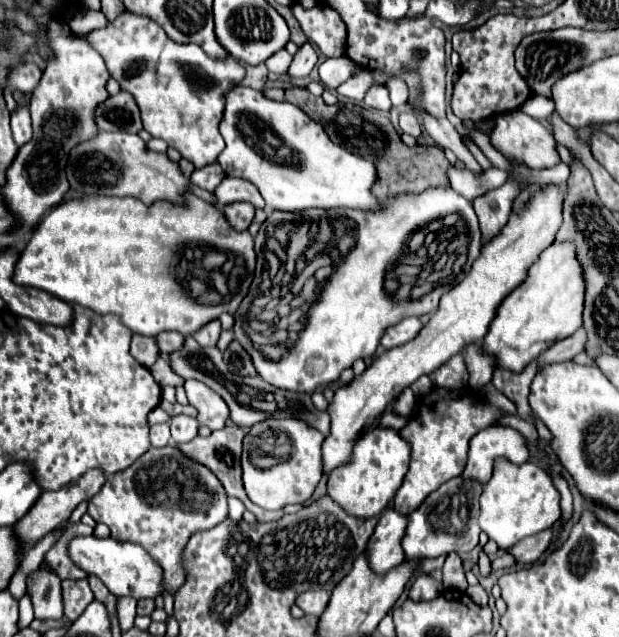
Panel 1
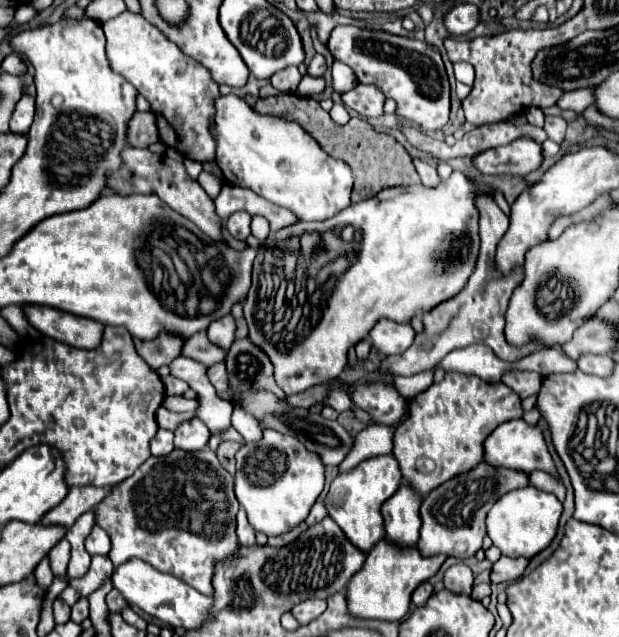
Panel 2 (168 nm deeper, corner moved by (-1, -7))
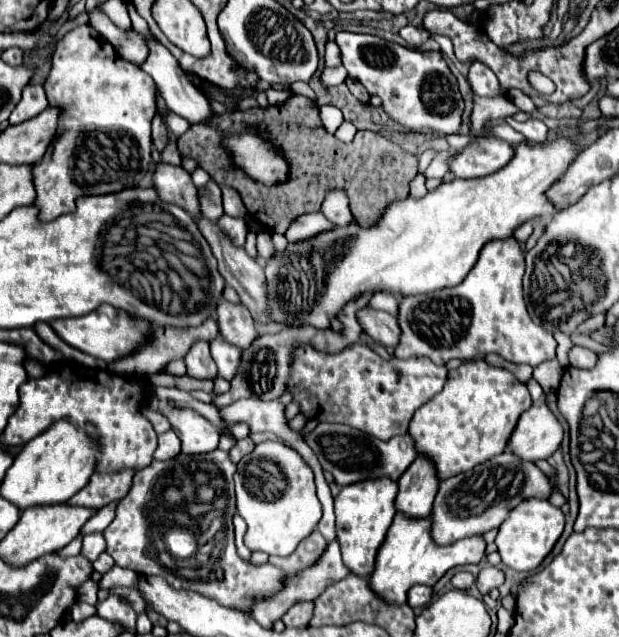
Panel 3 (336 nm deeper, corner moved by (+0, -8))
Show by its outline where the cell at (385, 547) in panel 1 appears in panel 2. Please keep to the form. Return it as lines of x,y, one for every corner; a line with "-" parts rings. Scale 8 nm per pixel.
406,484
400,486
400,490
384,502
382,516
384,516
384,530
386,540
400,546
400,548
412,548
418,542
418,504
420,496
408,488

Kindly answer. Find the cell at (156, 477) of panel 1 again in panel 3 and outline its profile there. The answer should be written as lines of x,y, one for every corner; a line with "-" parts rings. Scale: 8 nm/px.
215,449
203,455
181,453
173,461
151,461
151,465
139,469
133,477
133,487
125,499
119,501
117,515
111,525
103,531
107,541
107,553
115,559
115,565
137,565
129,567
139,575
163,577
175,589
189,589
213,597
217,603
249,611
257,599
269,599
285,587
287,575
269,563
251,565
241,561
235,553
233,543
233,513
235,513
235,493
233,493
233,473
235,463
229,453

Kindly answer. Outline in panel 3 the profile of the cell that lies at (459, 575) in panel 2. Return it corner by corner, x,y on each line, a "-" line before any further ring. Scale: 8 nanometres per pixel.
457,573
453,579
451,579
451,583
453,583
453,587
455,589
461,589
461,591
467,591
471,585
473,585
473,581
475,581
475,577
471,575
471,573

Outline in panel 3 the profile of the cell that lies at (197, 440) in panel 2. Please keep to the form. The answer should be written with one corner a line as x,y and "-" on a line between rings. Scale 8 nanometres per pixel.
169,405
163,407
161,413
169,419
171,429
181,439
183,453
199,455
217,449
221,433
199,413
193,413
191,409
173,409

